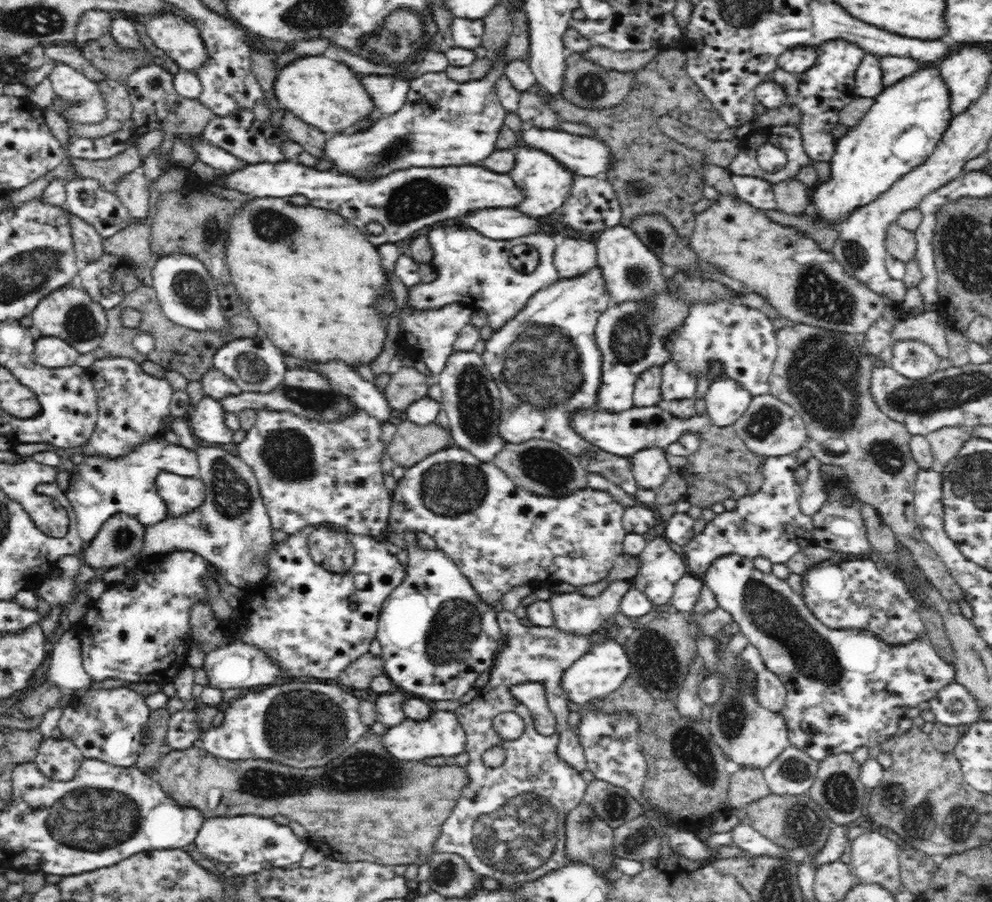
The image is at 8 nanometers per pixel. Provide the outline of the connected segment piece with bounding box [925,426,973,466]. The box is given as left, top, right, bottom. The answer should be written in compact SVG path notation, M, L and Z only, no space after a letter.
M968 426L944 427L940 430L927 434L925 437L930 443L932 457L937 464L942 466L952 460L955 454L962 448L962 444L972 438L973 428Z

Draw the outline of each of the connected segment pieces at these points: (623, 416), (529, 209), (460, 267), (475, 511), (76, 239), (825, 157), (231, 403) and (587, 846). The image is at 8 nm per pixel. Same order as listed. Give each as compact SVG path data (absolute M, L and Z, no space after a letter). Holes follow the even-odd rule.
M661 406L632 407L619 413L581 410L569 416L573 429L585 441L620 457L631 457L636 451L661 448L676 442L684 433L700 433L713 422L707 414L694 414L690 418L678 418Z
M519 146L514 150L515 165L509 171L514 184L521 189L522 196L526 196L526 200L522 204L518 204L516 209L521 213L527 214L529 217L546 218L554 211L557 211L570 196L576 174L569 172L564 165L561 165L554 157L549 156L543 150L529 148L529 146Z
M454 222L448 228L434 227L427 231L430 247L434 251L432 265L438 279L431 283L421 283L416 290L408 290L408 306L416 310L436 310L442 306L460 304L474 311L484 311L488 325L498 330L514 319L530 300L532 294L560 280L553 264L558 240L544 233L524 235L512 240L492 240L477 230ZM516 244L528 244L537 249L540 261L536 272L524 276L510 266L510 250Z
M449 447L444 450L438 450L434 454L428 455L425 459L421 459L414 466L408 467L403 478L398 481L394 496L391 497L390 524L396 530L404 530L404 528L410 528L414 532L424 530L430 536L434 536L434 540L438 544L438 550L445 552L446 556L460 567L460 570L466 578L469 578L480 598L488 604L500 600L512 586L528 584L528 582L533 582L535 586L544 585L551 580L552 582L568 582L568 584L573 584L576 587L596 584L596 582L606 579L610 568L614 566L618 556L623 554L623 542L627 535L626 530L623 528L625 506L622 502L612 499L610 493L588 487L584 490L573 491L572 494L563 495L560 498L552 498L551 495L535 495L531 491L525 491L517 487L515 482L512 482L512 479L508 478L508 475L493 462L481 461L471 451L464 450L461 447Z
M70 214L70 217L76 260L87 264L100 260L104 254L104 239L94 227L82 222L76 215Z
M842 40L827 41L817 47L816 64L806 72L796 75L797 92L789 100L802 111L802 120L798 126L802 133L802 142L810 158L818 162L828 162L834 154L837 140L830 135L830 130L839 124L840 108L850 104L850 100L856 96L855 72L862 62L862 56L864 50L860 50L860 46L852 46L850 42Z
M287 368L284 372L282 382L271 392L245 392L236 396L221 398L220 404L231 416L238 412L252 408L254 410L292 411L292 413L306 417L307 419L319 419L334 422L337 419L345 419L356 416L358 411L355 402L349 396L344 396L330 388L329 382L322 374L312 374L310 370L294 370Z
M584 801L571 810L565 818L565 851L570 862L591 864L598 871L611 877L610 859L602 856L606 852L588 850L609 850L614 846L614 829L604 822L595 810Z

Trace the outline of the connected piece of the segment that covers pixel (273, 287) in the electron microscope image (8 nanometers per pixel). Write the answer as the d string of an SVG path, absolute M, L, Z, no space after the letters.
M256 197L248 206L242 206L242 212L238 216L233 215L229 219L229 234L228 244L225 244L225 258L227 266L230 266L230 274L232 274L232 282L240 294L240 298L244 300L244 304L250 308L250 312L254 314L254 318L260 324L260 332L264 334L272 334L266 336L268 340L272 340L274 346L282 348L282 353L296 354L296 358L306 358L308 362L326 362L332 358L340 358L340 362L348 362L348 366L360 366L362 364L369 365L374 361L378 354L384 348L384 340L386 340L386 330L389 324L389 318L384 318L382 314L378 314L378 310L374 308L378 298L382 298L388 290L389 279L384 274L384 268L380 264L380 254L375 245L366 240L364 233L358 227L351 225L339 213L314 208L311 204L308 206L292 206L290 202L286 202L284 198L274 197Z

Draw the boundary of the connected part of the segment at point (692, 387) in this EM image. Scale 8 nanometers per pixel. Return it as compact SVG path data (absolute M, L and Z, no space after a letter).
M669 360L661 366L661 400L680 401L695 399L698 382L692 373L685 372L676 362Z

